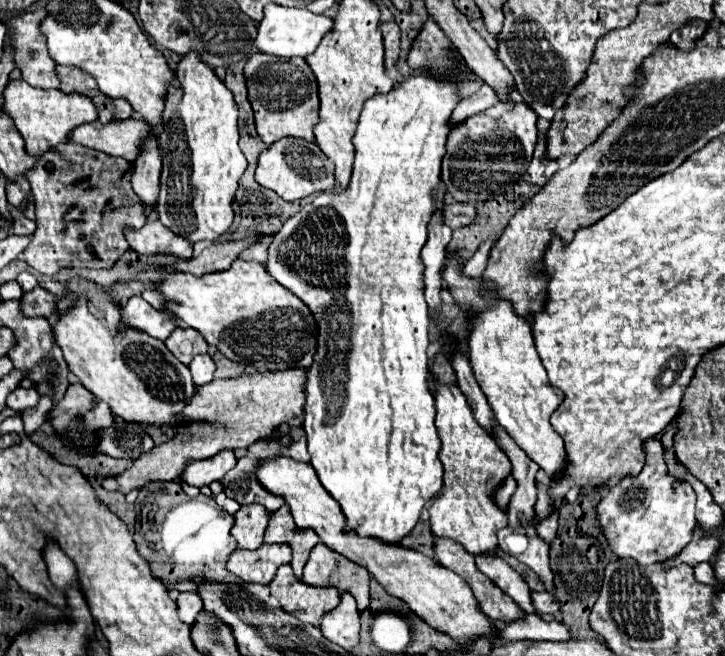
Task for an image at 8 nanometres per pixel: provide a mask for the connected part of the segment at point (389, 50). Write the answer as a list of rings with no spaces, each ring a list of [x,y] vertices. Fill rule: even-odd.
[[[382,22],[382,34],[384,34],[384,48],[386,48],[386,70],[390,70],[398,62],[400,28],[396,22]]]

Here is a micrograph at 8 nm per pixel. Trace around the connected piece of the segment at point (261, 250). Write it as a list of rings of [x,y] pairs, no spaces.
[[[256,244],[256,246],[250,246],[248,250],[244,250],[240,254],[240,258],[244,260],[256,260],[256,262],[266,262],[268,260],[268,244]]]

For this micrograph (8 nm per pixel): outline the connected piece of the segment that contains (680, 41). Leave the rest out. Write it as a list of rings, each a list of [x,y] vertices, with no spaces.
[[[694,20],[688,26],[672,32],[670,44],[680,50],[692,50],[692,48],[696,48],[696,40],[700,40],[704,36],[704,32],[706,32],[706,24],[700,20]]]

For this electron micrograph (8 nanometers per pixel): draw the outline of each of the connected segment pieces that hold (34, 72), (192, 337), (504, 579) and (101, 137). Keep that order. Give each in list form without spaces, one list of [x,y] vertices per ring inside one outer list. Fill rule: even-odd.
[[[34,10],[34,12],[24,12],[18,14],[10,20],[6,20],[6,40],[4,44],[12,44],[12,54],[16,58],[16,68],[22,72],[22,80],[32,84],[32,86],[40,86],[44,90],[50,88],[60,88],[60,80],[56,74],[56,62],[52,60],[52,56],[48,56],[48,46],[44,44],[44,34],[40,32],[40,20],[44,20],[44,16],[48,16],[48,12],[42,10]]]
[[[176,328],[168,338],[166,338],[166,346],[170,348],[170,352],[184,362],[186,366],[190,364],[190,360],[198,354],[208,354],[208,344],[206,340],[200,336],[200,332],[192,330],[192,328]]]
[[[476,556],[476,566],[500,586],[524,612],[534,612],[528,584],[498,556]]]
[[[122,120],[122,122],[92,122],[78,126],[72,130],[72,140],[78,144],[84,144],[94,150],[102,150],[110,156],[120,156],[128,162],[136,162],[136,156],[140,154],[140,144],[152,134],[150,124],[144,120]]]

